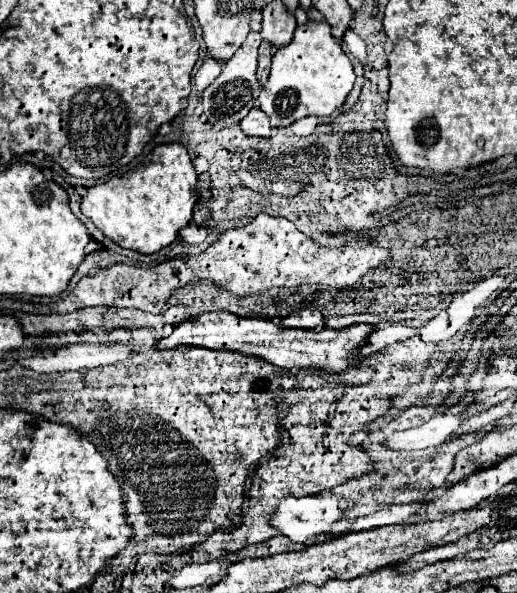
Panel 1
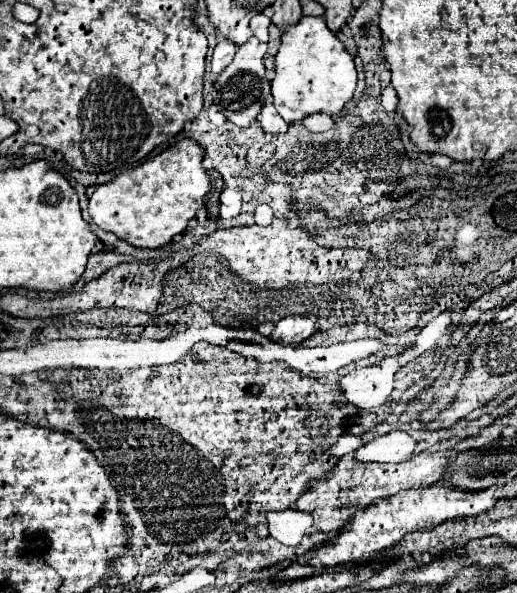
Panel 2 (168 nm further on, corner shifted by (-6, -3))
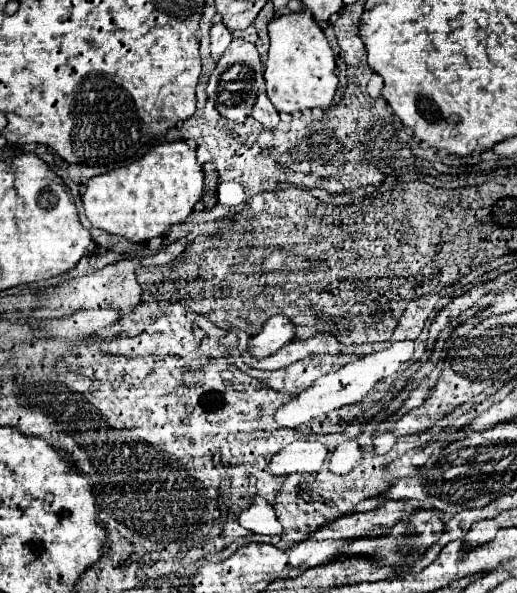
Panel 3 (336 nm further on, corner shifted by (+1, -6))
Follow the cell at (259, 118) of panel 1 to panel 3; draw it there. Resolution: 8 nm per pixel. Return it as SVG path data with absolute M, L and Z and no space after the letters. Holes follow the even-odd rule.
M265 92L259 94L255 106L251 108L251 116L253 116L257 122L261 122L265 128L275 128L275 126L279 124L279 114L277 114L277 110L271 106L271 102L269 102L269 98L267 98Z

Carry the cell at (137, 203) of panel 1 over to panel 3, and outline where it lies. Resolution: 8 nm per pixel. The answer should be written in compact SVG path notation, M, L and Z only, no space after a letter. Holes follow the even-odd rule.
M177 140L177 142L151 146L137 162L129 166L109 170L105 174L89 178L83 190L83 206L85 206L85 214L89 222L95 228L105 230L109 234L123 236L131 242L147 242L149 238L165 236L173 224L183 222L191 214L193 206L199 202L201 194L203 194L203 170L197 164L195 150L189 148L185 142Z

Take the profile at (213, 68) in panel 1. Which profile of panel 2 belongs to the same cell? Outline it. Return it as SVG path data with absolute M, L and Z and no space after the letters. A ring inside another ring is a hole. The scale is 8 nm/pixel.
M218 39L218 45L216 45L214 53L212 53L212 67L210 67L212 73L220 75L220 71L224 71L224 67L228 67L228 63L232 61L234 53L236 53L234 43L230 43L226 39Z

